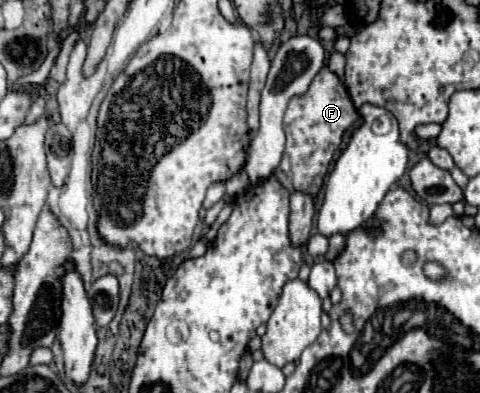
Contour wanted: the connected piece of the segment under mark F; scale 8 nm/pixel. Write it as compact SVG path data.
M321 68L321 72L313 78L309 90L293 98L285 110L283 118L283 130L287 136L283 160L273 172L277 180L289 190L289 192L309 192L315 194L323 186L325 174L329 170L333 152L339 148L343 132L359 118L347 88L341 84L337 74L329 72L329 68Z

